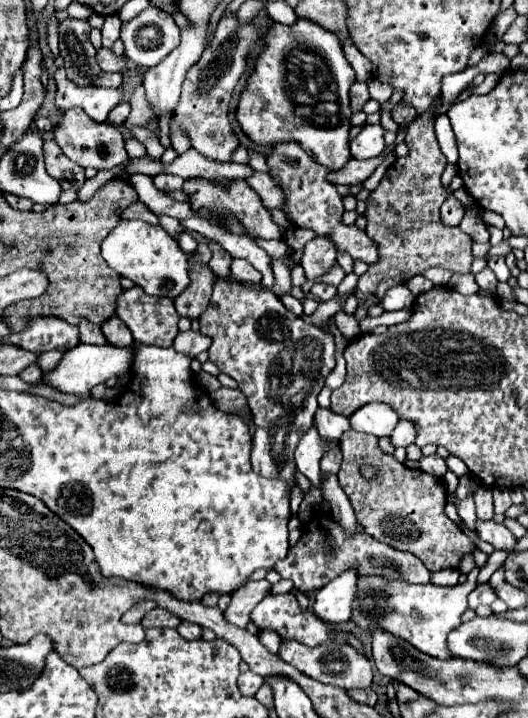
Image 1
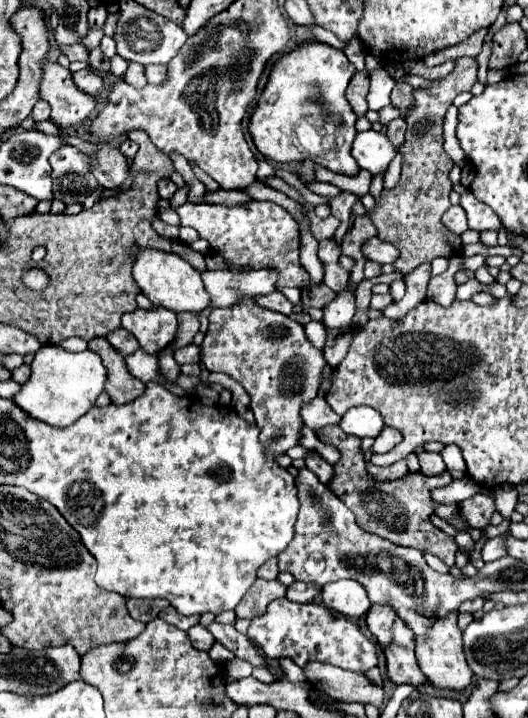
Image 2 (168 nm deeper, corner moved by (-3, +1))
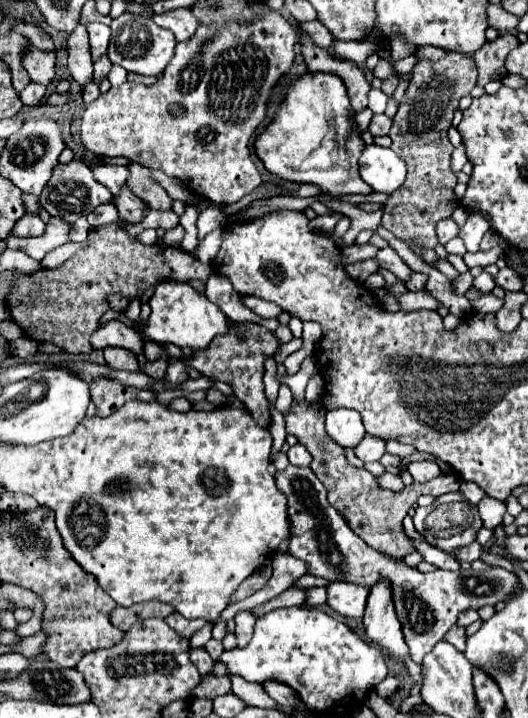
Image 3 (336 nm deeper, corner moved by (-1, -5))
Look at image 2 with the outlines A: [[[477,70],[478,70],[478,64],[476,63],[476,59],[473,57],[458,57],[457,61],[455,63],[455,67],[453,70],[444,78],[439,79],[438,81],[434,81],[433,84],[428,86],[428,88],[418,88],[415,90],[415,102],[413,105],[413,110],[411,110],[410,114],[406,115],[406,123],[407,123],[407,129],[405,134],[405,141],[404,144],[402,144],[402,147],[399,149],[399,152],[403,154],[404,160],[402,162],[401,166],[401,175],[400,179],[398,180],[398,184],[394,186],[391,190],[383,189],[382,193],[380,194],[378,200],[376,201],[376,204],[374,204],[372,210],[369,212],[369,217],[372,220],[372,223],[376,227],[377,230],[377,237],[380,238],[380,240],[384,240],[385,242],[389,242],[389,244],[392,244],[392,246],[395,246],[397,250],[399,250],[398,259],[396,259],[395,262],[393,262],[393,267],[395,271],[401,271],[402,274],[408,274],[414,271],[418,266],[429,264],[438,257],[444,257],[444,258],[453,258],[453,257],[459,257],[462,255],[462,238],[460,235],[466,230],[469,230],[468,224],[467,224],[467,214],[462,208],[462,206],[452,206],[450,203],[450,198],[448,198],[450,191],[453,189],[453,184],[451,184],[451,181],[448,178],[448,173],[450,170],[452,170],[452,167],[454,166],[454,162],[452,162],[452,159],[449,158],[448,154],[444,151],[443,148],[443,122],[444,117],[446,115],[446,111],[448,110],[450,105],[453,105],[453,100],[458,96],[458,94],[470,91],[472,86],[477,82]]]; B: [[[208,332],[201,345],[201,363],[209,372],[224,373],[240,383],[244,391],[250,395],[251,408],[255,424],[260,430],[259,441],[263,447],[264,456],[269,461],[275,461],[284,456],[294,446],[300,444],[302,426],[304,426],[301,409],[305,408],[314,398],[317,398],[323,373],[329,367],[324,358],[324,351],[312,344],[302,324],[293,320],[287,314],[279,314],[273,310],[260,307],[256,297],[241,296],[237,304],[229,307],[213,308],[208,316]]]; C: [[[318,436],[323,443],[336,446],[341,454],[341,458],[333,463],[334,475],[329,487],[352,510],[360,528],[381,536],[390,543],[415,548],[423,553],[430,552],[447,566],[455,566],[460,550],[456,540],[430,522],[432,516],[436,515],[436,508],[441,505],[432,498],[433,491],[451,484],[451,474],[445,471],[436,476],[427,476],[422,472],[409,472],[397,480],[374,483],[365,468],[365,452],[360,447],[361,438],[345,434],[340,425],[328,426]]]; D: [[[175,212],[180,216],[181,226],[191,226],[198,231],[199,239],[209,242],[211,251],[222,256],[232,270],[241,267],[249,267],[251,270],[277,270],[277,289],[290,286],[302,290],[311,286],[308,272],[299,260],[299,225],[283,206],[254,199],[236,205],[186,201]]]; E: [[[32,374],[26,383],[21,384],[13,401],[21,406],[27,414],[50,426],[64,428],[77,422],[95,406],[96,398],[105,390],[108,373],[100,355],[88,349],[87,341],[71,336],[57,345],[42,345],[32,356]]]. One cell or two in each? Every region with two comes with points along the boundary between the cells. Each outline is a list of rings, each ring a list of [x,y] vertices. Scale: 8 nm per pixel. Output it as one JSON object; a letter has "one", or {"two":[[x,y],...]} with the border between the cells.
{"A":{"two":[[450,204],[440,220],[453,233],[459,235]]},"B":"one","C":"one","D":"one","E":{"two":[[57,346],[70,352],[87,349]]}}

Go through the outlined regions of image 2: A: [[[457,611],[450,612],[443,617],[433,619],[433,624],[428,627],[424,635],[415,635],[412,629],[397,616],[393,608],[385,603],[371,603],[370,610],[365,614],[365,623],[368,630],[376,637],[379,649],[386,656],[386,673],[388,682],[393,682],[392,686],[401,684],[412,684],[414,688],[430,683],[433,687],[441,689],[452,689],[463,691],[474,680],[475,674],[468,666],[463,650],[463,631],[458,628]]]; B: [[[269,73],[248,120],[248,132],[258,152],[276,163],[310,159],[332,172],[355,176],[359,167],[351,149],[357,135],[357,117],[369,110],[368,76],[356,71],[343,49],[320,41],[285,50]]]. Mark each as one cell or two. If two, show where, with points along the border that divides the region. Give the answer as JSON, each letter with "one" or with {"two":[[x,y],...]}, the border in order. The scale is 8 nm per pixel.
{"A":{"two":[[415,635],[416,661],[428,682]]},"B":{"two":[[357,71],[351,76],[344,92],[356,117]]}}

